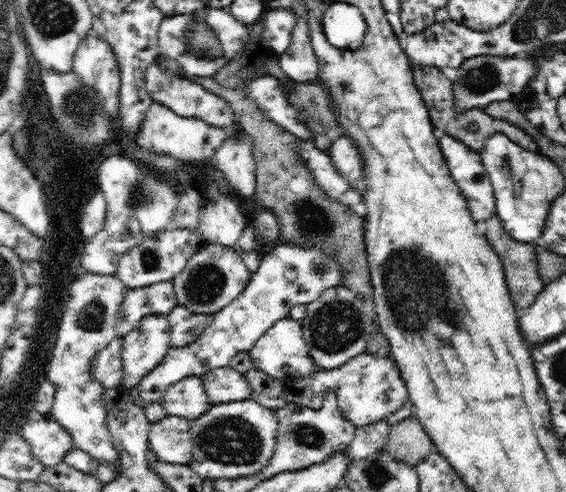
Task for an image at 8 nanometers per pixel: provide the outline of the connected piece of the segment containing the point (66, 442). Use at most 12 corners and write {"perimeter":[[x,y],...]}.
{"perimeter":[[51,417],[28,421],[20,434],[43,467],[63,462],[75,448]]}

